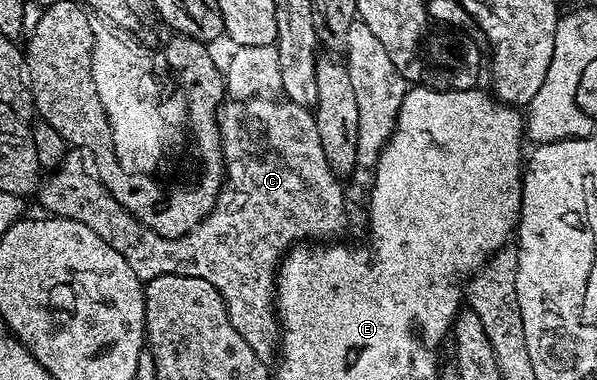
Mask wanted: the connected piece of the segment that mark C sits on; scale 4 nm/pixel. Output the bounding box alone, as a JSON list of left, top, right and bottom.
[37,98,347,362]

